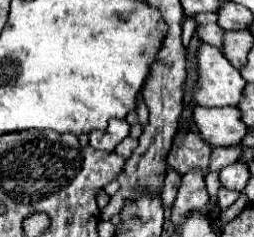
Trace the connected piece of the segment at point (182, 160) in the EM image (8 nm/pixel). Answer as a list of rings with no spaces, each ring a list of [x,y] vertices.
[[[189,130],[187,134],[177,134],[167,156],[167,164],[179,174],[185,174],[189,168],[201,168],[207,172],[211,158],[211,146],[203,138]]]

